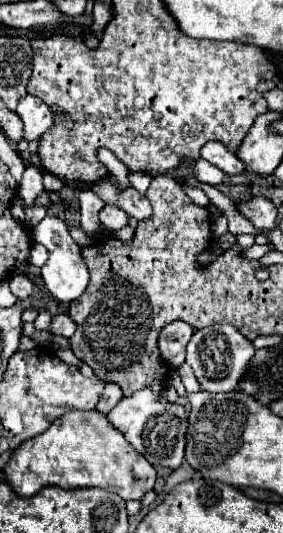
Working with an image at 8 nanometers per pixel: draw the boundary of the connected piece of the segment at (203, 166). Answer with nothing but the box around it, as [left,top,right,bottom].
[194,159,224,187]

